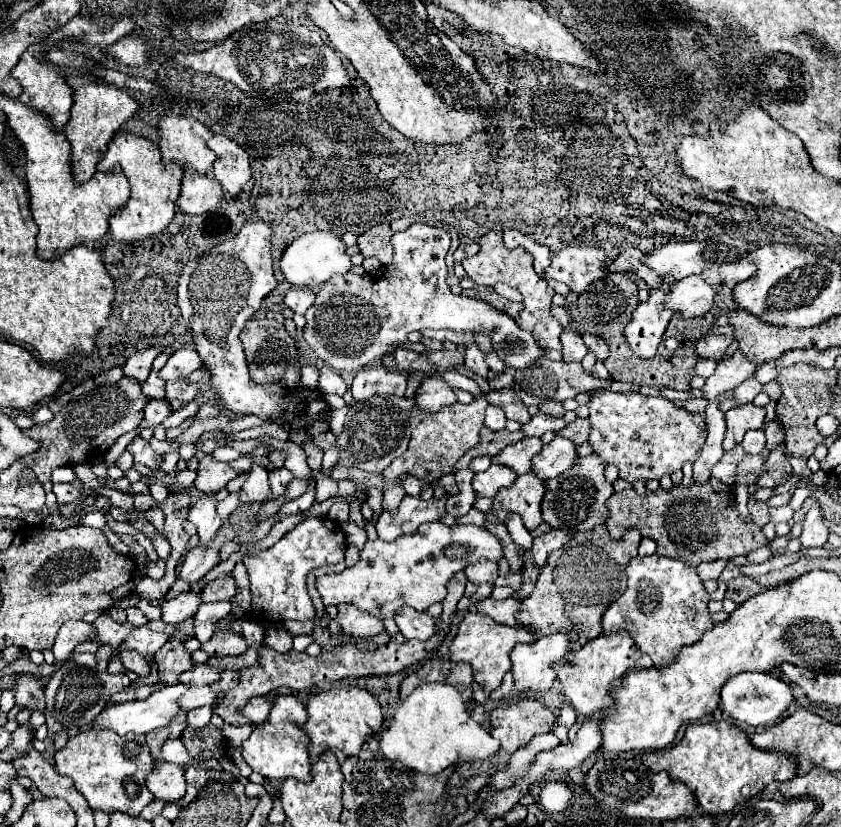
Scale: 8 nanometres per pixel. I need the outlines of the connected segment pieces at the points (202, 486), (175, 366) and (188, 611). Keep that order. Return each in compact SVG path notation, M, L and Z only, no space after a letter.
M205 455L199 461L195 487L203 493L217 493L221 487L225 487L231 479L235 479L235 471L229 467L231 463L221 463L213 459L213 455Z
M179 349L169 357L165 367L159 371L159 375L161 375L161 379L169 381L169 379L177 379L177 377L189 377L193 371L197 371L201 367L203 367L203 359L199 357L199 353L195 349Z
M183 591L179 597L169 599L163 607L161 607L161 619L165 623L179 623L187 617L193 617L195 611L201 605L201 593L193 593L193 591Z

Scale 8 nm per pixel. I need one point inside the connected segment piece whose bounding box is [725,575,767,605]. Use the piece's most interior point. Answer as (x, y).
(739, 590)

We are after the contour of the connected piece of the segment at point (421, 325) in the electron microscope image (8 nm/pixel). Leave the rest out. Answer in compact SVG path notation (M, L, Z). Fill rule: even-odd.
M413 223L409 229L393 235L393 247L395 255L389 265L379 267L377 271L357 275L357 273L345 273L345 275L333 275L329 281L325 281L315 297L315 303L307 309L305 319L307 325L303 329L303 339L309 343L309 347L323 359L323 363L339 373L351 371L357 373L363 367L371 365L375 359L387 355L395 345L405 343L407 335L411 331L423 331L423 329L453 329L453 331L475 331L481 329L491 337L495 351L505 361L507 367L525 367L527 363L533 363L541 357L543 349L535 345L533 335L523 331L509 315L489 307L483 301L465 297L465 295L453 295L447 285L447 265L445 255L449 251L449 233L439 227L429 227L423 223Z

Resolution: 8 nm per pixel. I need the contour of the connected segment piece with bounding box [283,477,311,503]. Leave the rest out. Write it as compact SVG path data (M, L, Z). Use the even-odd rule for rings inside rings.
M293 477L293 481L287 485L287 489L283 493L285 503L289 503L289 501L301 497L303 493L307 493L309 491L309 485L311 485L311 479L297 479L297 477Z

